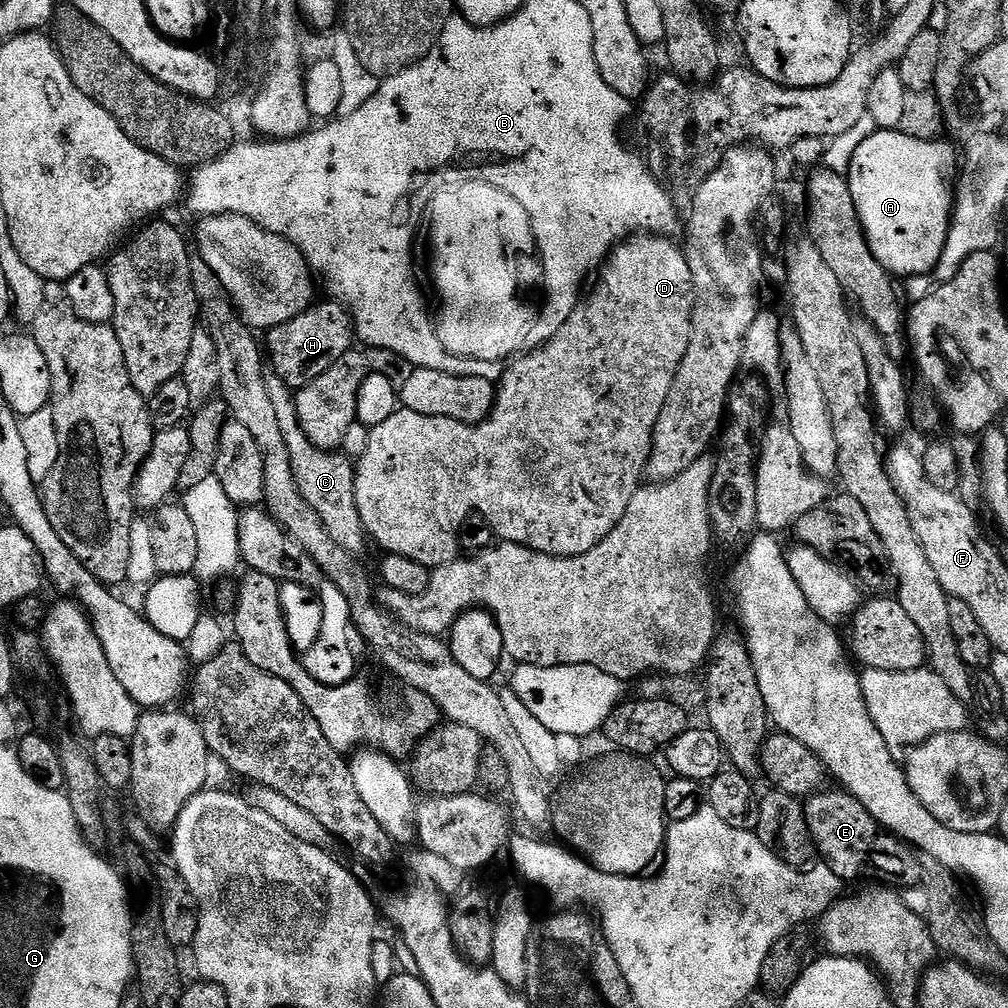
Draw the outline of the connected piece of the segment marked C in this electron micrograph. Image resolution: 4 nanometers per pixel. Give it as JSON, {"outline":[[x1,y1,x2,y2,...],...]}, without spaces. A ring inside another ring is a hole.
{"outline":[[274,374,265,375,264,381,270,394,270,402,274,406,274,414,278,414,282,438,286,438,290,466,294,470,294,478,298,482,302,498,306,498,306,502,314,506,318,518,322,518,322,526,330,530,334,542,338,542,347,552,360,554,360,551,370,544,370,540,364,531,364,523,356,505,356,470,353,461,339,451,314,446,298,420,293,389]]}

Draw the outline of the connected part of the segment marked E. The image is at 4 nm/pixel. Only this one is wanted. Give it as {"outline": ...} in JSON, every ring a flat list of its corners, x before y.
{"outline":[[821,790,803,801,812,843,816,845,817,853,821,857,824,855,823,863,832,868,834,874,845,882,865,876,866,879,872,880,868,882,879,882,896,890,919,889,926,879,926,873,923,864,925,861,916,849,886,831,869,814,866,806,862,806,862,802,848,791,828,791]]}

